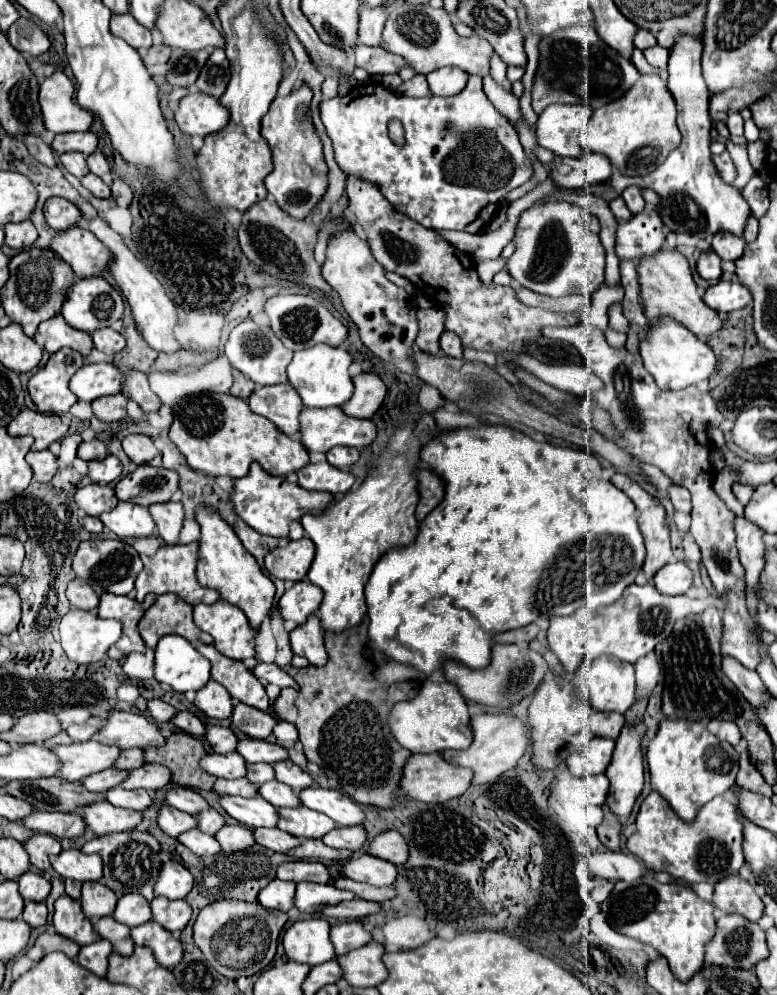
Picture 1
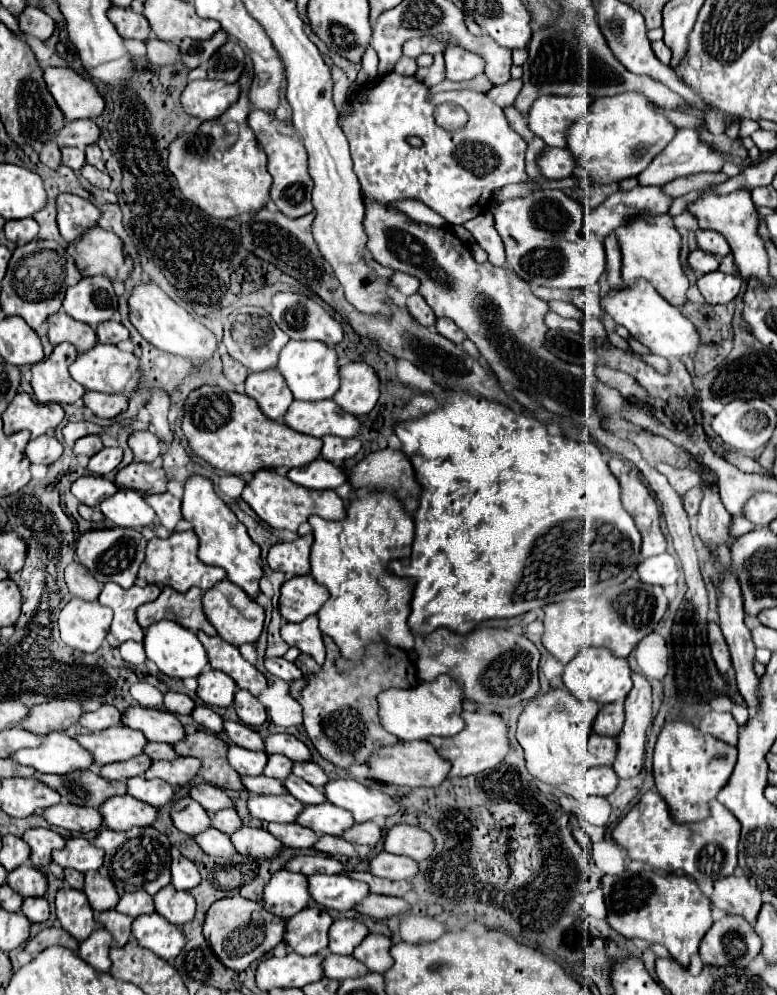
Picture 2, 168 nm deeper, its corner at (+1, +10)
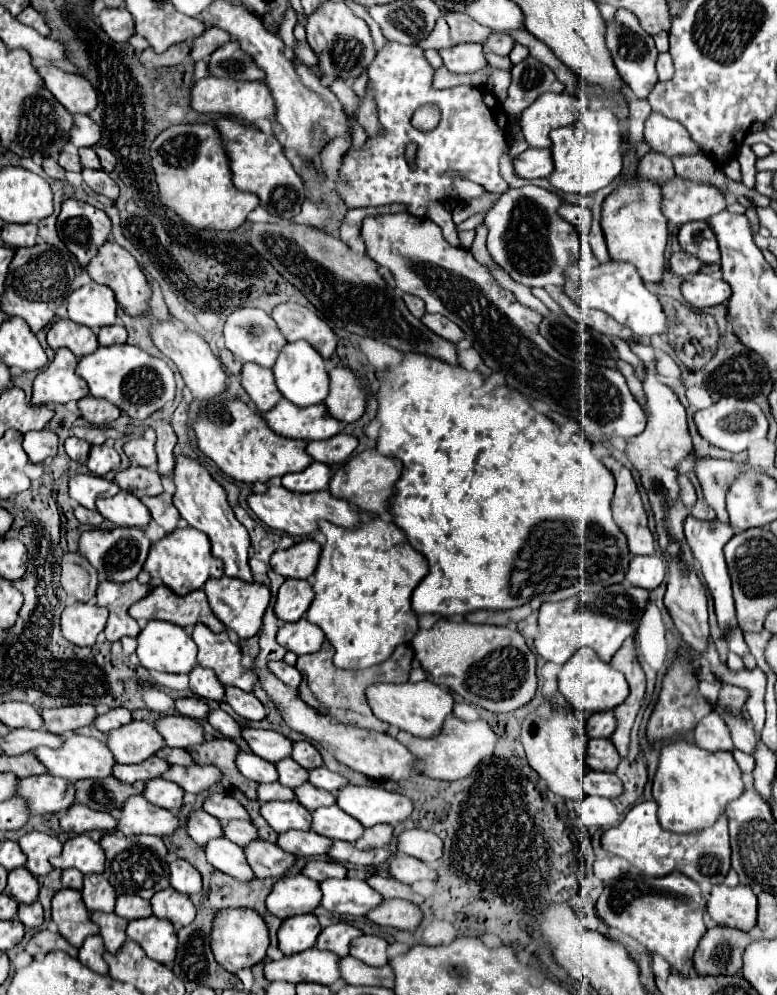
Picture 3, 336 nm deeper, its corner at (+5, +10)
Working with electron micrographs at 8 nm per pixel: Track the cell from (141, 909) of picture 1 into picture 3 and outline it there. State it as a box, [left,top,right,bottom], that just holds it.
[115,896,153,920]

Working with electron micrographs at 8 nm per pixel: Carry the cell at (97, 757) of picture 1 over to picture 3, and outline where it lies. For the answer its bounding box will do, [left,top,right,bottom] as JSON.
[107,720,165,764]

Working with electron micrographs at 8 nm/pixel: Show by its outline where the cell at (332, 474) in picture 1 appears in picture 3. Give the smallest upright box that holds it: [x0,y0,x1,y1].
[281,462,331,492]

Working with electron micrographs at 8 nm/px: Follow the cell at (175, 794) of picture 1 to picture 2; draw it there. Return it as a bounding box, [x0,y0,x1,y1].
[189,782,233,812]

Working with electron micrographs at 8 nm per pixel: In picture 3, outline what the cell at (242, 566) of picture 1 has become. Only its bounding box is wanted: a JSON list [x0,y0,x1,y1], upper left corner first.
[173,456,253,582]

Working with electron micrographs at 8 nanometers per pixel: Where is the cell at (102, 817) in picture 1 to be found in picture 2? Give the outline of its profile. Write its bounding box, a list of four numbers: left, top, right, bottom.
[99,796,157,830]

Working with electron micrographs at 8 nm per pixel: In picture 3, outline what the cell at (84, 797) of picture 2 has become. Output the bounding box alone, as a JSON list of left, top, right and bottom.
[75,776,145,814]

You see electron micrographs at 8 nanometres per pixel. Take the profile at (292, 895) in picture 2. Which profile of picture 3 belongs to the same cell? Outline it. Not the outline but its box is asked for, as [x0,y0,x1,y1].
[267,876,321,920]

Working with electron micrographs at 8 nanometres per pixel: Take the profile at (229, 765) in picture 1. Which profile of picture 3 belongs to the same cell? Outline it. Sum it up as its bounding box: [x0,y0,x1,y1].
[237,752,277,782]

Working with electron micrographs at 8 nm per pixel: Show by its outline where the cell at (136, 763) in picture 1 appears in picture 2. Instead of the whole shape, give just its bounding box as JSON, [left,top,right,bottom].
[143,742,177,760]

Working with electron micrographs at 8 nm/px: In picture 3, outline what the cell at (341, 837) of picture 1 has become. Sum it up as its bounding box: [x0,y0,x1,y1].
[355,824,393,850]

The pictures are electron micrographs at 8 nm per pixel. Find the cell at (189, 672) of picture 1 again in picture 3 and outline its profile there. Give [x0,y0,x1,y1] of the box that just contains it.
[137,620,197,674]

